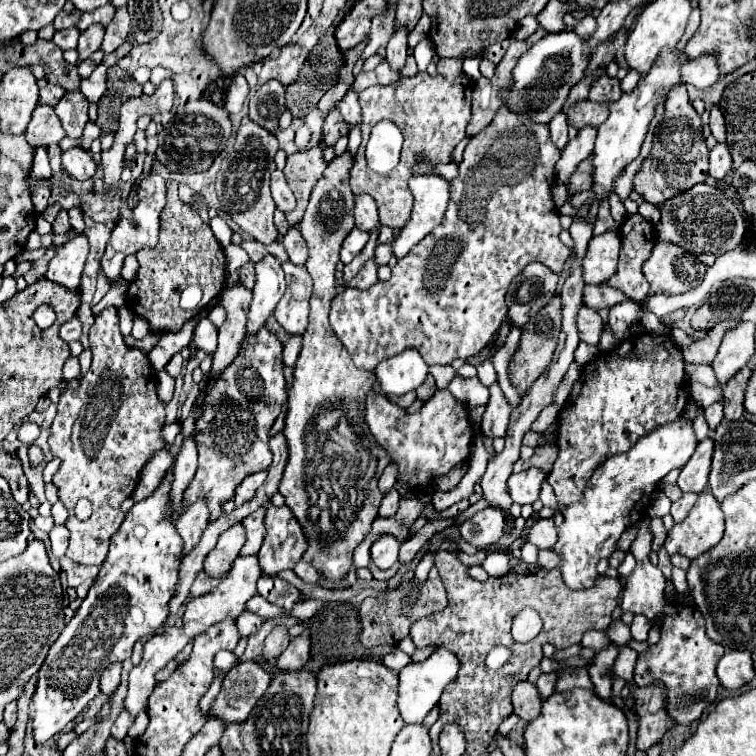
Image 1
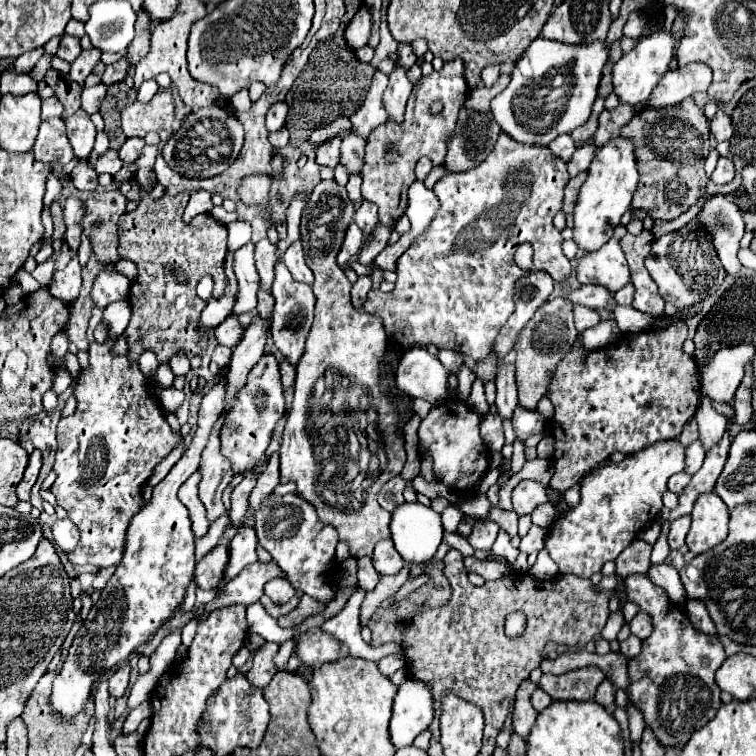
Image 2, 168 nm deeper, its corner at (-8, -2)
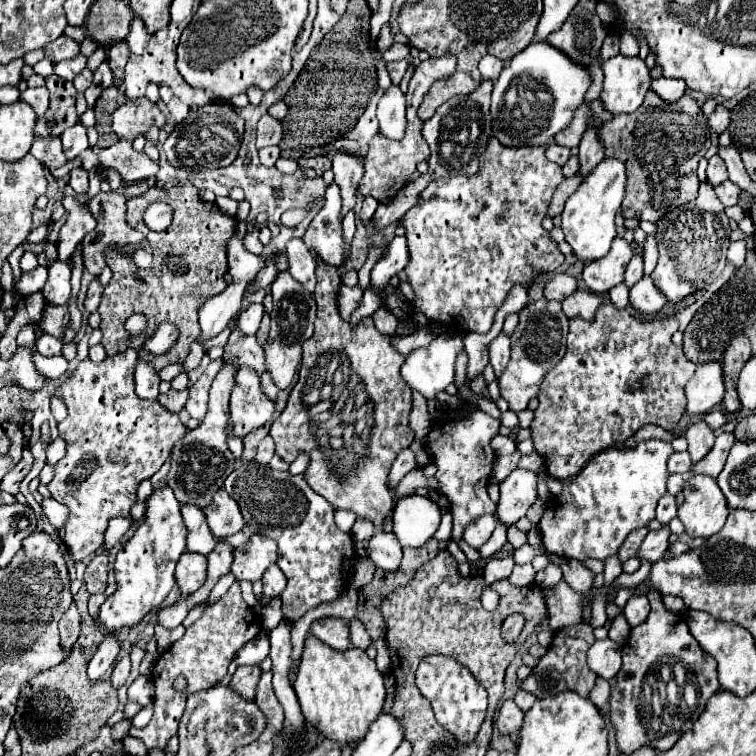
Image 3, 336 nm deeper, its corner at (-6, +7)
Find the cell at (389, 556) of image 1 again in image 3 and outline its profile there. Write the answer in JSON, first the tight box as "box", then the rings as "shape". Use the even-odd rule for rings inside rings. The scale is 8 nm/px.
{"box":[368,531,402,571],"shape":[[[376,531],[368,543],[368,557],[378,569],[396,571],[396,567],[400,567],[402,561],[402,549],[392,533]]]}

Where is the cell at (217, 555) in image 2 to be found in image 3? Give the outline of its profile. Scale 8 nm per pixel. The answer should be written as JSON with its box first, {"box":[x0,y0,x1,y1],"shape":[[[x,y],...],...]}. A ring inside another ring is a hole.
{"box":[176,553,208,593],"shape":[[[182,553],[176,565],[176,581],[182,593],[194,593],[206,581],[208,557],[200,553]]]}

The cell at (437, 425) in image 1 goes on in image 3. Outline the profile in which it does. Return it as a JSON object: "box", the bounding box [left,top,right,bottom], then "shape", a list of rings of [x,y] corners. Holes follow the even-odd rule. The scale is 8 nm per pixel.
{"box":[428,409,500,541],"shape":[[[476,409],[464,417],[452,417],[452,419],[446,417],[436,421],[428,435],[430,457],[438,467],[436,479],[440,483],[440,491],[450,499],[450,513],[454,517],[454,527],[452,527],[454,541],[462,539],[462,533],[468,523],[472,523],[480,515],[496,511],[496,503],[490,501],[486,487],[494,463],[494,451],[490,447],[490,439],[498,429],[500,429],[498,419],[492,419],[484,411]]]}

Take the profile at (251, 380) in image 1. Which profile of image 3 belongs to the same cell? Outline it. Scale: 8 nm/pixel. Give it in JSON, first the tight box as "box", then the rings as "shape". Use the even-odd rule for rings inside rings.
{"box":[230,367,274,439],"shape":[[[242,367],[230,399],[230,435],[244,439],[272,421],[274,409],[274,401],[260,387],[260,375],[252,367]]]}

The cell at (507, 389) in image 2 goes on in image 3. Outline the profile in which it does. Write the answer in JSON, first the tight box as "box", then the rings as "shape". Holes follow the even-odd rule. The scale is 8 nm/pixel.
{"box":[490,333,510,377],"shape":[[[500,333],[500,337],[490,345],[490,365],[494,367],[496,377],[500,377],[508,361],[510,361],[510,339],[504,333]]]}

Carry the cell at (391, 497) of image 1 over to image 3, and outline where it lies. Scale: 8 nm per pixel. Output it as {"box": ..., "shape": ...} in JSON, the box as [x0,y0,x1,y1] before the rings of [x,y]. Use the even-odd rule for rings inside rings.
{"box":[388,449,416,495],"shape":[[[402,449],[402,451],[398,453],[392,469],[390,469],[390,475],[388,475],[388,489],[390,489],[392,495],[394,495],[396,487],[398,487],[398,483],[402,481],[402,477],[404,477],[406,473],[410,473],[414,467],[416,467],[414,453],[412,453],[410,449]]]}

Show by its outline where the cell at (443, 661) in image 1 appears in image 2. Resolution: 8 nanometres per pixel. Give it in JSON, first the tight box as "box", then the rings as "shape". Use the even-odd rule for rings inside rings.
{"box":[390,678,434,750],"shape":[[[408,678],[398,686],[390,720],[390,742],[396,750],[410,746],[434,718],[430,686]]]}

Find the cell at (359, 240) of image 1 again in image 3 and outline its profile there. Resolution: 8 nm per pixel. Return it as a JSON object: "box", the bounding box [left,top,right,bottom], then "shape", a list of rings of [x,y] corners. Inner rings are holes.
{"box":[304,183,344,265],"shape":[[[332,183],[326,189],[326,203],[312,219],[304,243],[328,265],[342,265],[344,261],[344,229],[342,229],[342,195],[340,187]]]}

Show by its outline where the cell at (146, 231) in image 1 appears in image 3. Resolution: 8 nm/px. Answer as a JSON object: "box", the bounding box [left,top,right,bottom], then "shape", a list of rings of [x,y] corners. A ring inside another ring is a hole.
{"box":[84,279,104,313],"shape":[[[94,279],[90,283],[90,289],[88,289],[88,295],[86,295],[86,301],[84,301],[84,307],[86,307],[88,313],[94,313],[98,309],[102,293],[104,293],[104,285],[98,279]]]}

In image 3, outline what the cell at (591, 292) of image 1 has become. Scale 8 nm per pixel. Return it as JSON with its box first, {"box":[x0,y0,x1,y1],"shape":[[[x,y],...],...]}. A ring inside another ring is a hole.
{"box":[544,275,578,301],"shape":[[[550,275],[550,279],[546,281],[546,287],[544,287],[544,297],[548,299],[556,299],[556,301],[562,301],[566,299],[568,295],[576,293],[578,289],[578,281],[572,277],[572,275]]]}

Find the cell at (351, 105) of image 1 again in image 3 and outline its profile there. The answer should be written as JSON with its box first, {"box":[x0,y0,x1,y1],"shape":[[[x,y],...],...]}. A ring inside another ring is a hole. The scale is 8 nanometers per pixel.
{"box":[332,151,364,215],"shape":[[[336,151],[332,155],[332,171],[334,171],[334,181],[342,189],[342,215],[356,205],[356,189],[360,179],[364,177],[364,165],[360,163],[360,155],[348,153],[348,151]]]}

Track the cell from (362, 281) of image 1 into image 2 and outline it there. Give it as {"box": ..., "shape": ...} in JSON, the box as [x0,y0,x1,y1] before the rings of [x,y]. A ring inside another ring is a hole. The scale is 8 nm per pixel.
{"box":[352,276,370,310],"shape":[[[360,276],[358,282],[352,286],[352,304],[356,310],[362,310],[362,302],[366,302],[366,294],[370,292],[370,288],[370,276]]]}

